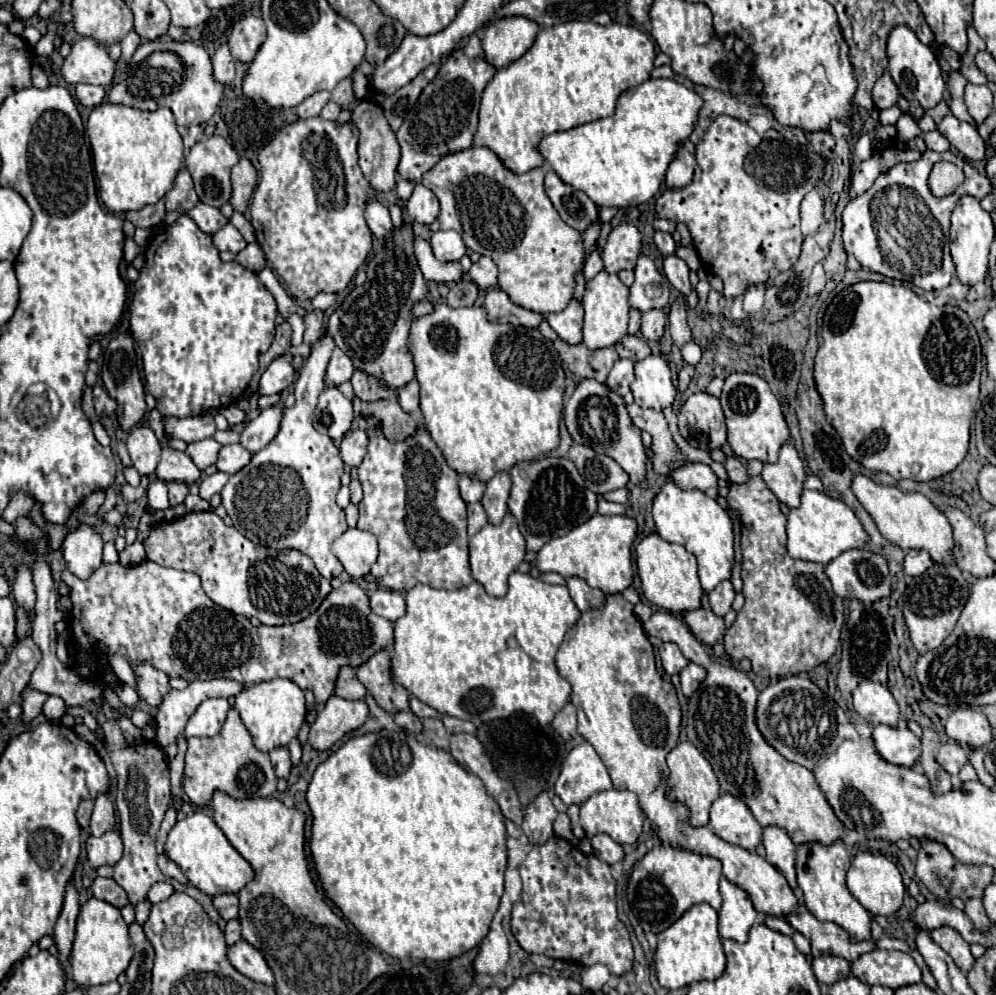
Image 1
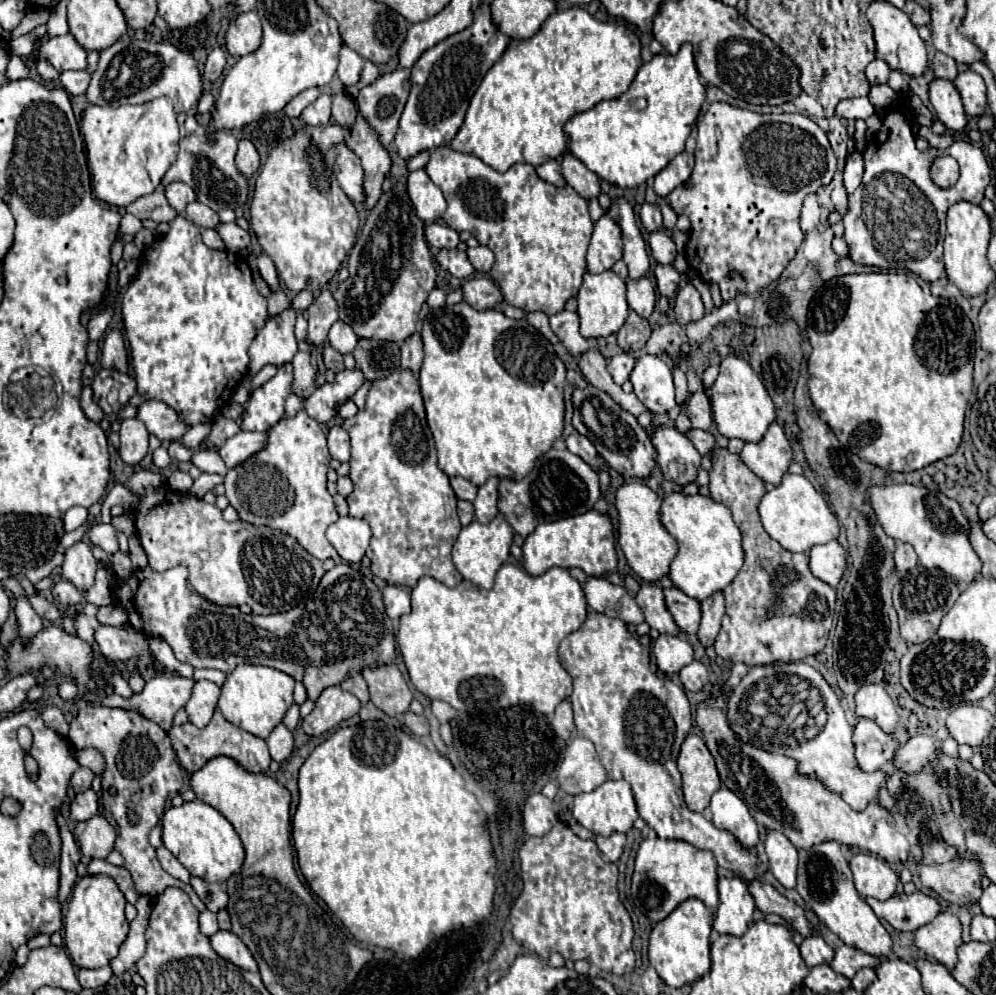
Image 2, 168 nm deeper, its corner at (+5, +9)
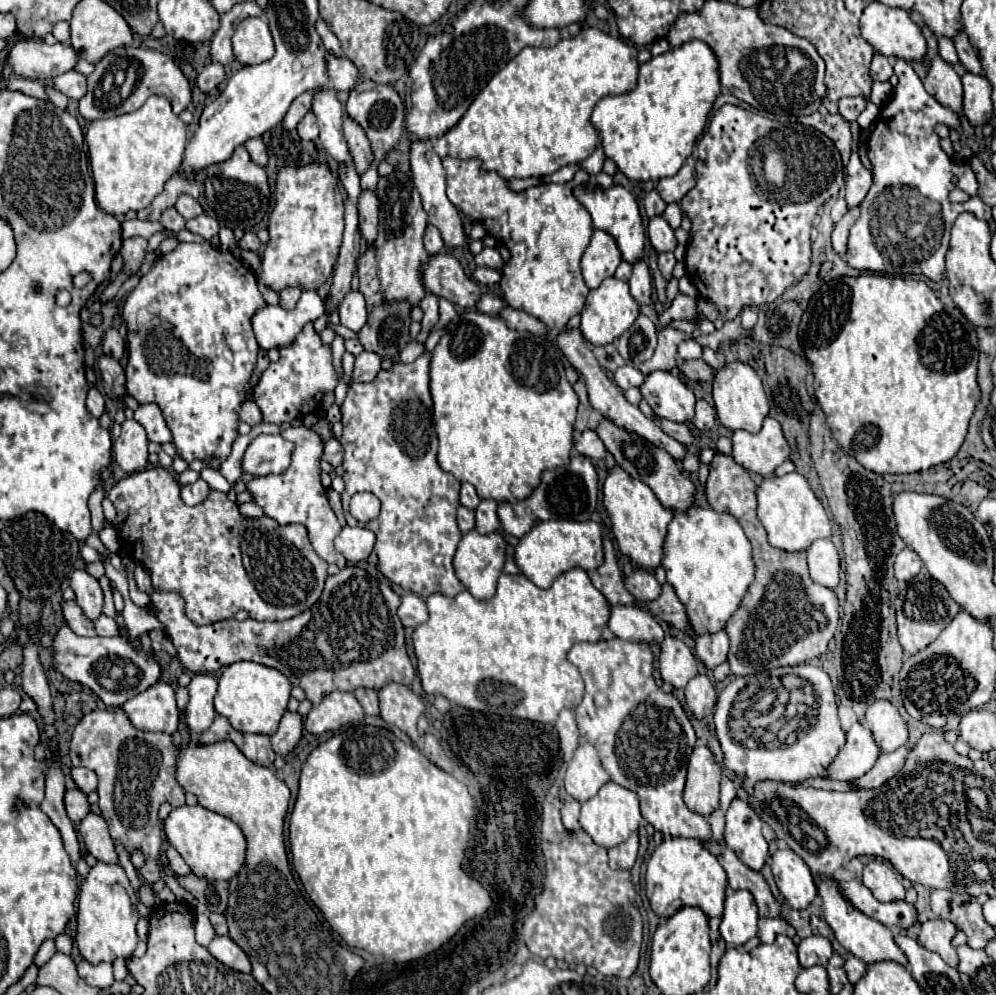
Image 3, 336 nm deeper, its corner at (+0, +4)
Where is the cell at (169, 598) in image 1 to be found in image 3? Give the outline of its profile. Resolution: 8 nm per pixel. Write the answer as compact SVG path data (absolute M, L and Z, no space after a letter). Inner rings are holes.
M347 565L337 575L329 575L325 581L323 595L313 607L309 607L297 617L277 623L259 623L255 619L245 619L245 621L223 619L211 625L197 625L185 615L185 599L179 593L153 591L149 597L151 597L151 607L155 609L155 617L165 625L167 637L171 639L179 659L191 673L213 673L237 661L255 661L259 665L281 671L293 685L305 691L307 699L313 705L317 705L327 693L335 689L339 691L353 691L357 687L381 689L391 681L411 685L415 677L415 671L405 651L403 625L397 617L399 595L395 595L387 583L379 581L377 577L369 575L365 569L359 569L355 565Z

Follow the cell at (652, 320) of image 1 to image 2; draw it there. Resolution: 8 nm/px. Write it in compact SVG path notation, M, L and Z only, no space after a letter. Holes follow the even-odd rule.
M646 276L642 278L628 278L626 280L626 300L634 312L642 318L648 318L656 304L656 294Z

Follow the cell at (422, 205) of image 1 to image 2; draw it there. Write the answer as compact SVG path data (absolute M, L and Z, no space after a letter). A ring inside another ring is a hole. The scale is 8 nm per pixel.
M424 168L408 174L408 194L422 222L436 222L446 210L442 190L430 180L430 176L426 176Z

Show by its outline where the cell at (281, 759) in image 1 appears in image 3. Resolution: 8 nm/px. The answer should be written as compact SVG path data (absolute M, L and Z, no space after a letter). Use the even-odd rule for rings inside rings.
M285 711L277 733L271 737L273 751L275 751L277 755L281 755L281 757L287 757L287 755L295 749L297 741L301 739L301 729L303 729L301 715L299 715L299 713Z

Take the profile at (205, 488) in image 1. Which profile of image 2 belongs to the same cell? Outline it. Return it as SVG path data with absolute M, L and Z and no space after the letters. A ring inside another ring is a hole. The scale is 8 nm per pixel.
M202 474L200 478L194 480L194 486L192 486L190 492L192 492L194 496L202 498L208 490L212 490L214 486L218 486L218 484L222 484L222 482L224 482L224 478L218 476L218 474Z

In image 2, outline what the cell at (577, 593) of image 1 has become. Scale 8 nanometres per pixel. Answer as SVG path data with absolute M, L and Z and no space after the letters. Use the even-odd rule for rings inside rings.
M588 578L584 584L588 606L610 618L620 618L626 624L638 626L644 622L642 610L622 586L614 586L604 578Z

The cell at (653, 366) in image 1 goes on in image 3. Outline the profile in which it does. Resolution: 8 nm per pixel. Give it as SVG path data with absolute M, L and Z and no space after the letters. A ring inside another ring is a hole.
M669 371L649 373L641 385L641 395L651 405L655 415L663 419L685 423L693 417L693 391L687 389L687 385Z

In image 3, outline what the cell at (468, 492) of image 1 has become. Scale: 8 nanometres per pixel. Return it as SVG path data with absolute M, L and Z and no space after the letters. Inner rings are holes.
M461 483L461 505L465 505L467 509L475 509L479 505L479 497L475 493L475 487L471 483Z

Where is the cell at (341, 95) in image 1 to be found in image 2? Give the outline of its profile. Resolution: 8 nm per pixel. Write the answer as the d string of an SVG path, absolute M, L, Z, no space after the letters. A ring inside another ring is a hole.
M340 92L340 94L332 94L332 102L334 102L332 104L332 116L334 116L334 120L338 122L338 126L346 128L346 134L350 134L350 130L354 126L354 120L358 116L354 100L346 98L346 94Z

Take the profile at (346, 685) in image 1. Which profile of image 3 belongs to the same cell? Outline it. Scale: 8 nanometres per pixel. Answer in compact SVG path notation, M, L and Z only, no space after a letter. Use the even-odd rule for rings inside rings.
M359 687L353 691L355 699L361 703L361 707L365 709L367 715L379 715L379 705L377 705L377 693L373 689L365 689Z

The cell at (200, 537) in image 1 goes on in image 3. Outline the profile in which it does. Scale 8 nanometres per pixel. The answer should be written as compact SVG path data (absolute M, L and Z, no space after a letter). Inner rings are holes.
M153 467L153 469L143 469L143 471L137 471L137 473L131 473L127 475L125 479L121 479L109 493L111 497L111 503L115 505L117 509L117 519L113 521L113 525L119 529L121 533L121 539L127 547L127 551L131 553L131 557L135 559L135 563L143 565L149 575L151 575L151 581L153 581L153 587L155 589L161 589L161 591L177 591L185 597L185 611L187 611L187 617L191 621L195 621L197 625L207 625L207 623L215 623L215 621L221 621L221 619L229 619L233 617L239 609L245 609L249 611L251 619L255 621L285 621L285 619L291 619L299 613L303 613L305 609L309 609L319 597L321 597L321 591L323 591L323 583L327 579L327 561L323 561L311 547L309 539L307 539L307 529L303 529L303 525L277 525L275 521L271 521L269 517L261 517L261 519L245 519L239 515L239 509L237 509L237 503L231 503L227 499L225 493L217 493L217 491L211 491L207 495L207 499L195 507L189 507L181 501L179 497L179 483L177 479L163 467ZM253 525L253 533L251 535L245 535L247 533L247 527Z

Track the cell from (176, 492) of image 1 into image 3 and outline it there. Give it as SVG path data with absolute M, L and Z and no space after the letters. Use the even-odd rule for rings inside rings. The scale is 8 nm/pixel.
M199 479L199 481L191 483L191 485L183 485L183 487L181 487L181 499L183 499L187 505L199 505L199 503L207 497L209 491L211 491L209 485L207 485L203 479Z

